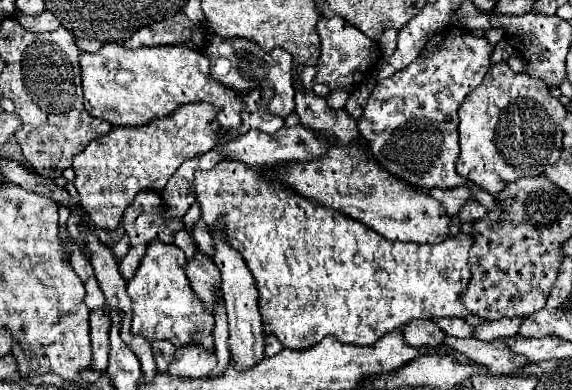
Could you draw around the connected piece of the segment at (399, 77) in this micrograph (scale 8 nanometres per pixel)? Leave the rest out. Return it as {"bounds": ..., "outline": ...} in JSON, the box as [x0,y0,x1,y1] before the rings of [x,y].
{"bounds":[357,28,493,190],"outline":[[[449,28],[427,42],[423,48],[425,54],[375,86],[357,126],[373,158],[387,172],[427,190],[451,190],[465,184],[455,172],[459,158],[457,110],[465,96],[477,88],[487,74],[493,48],[485,38]]]}

